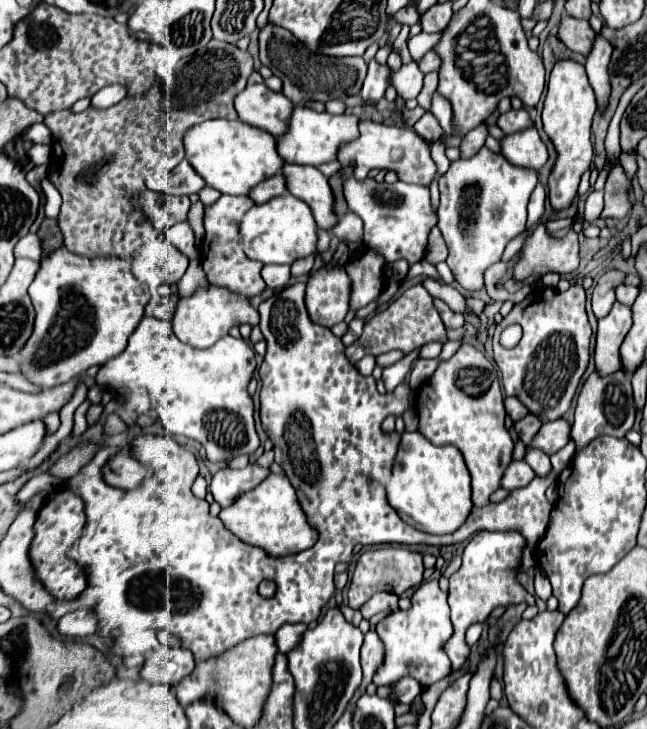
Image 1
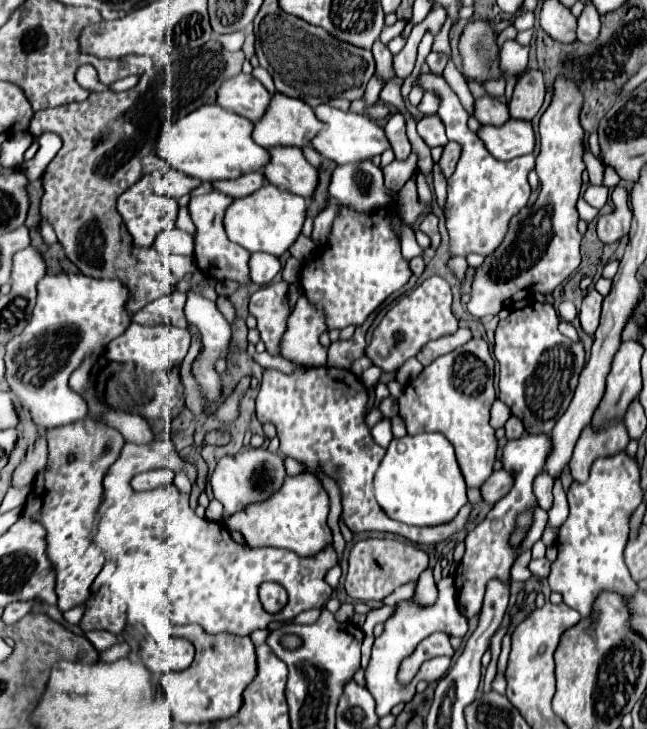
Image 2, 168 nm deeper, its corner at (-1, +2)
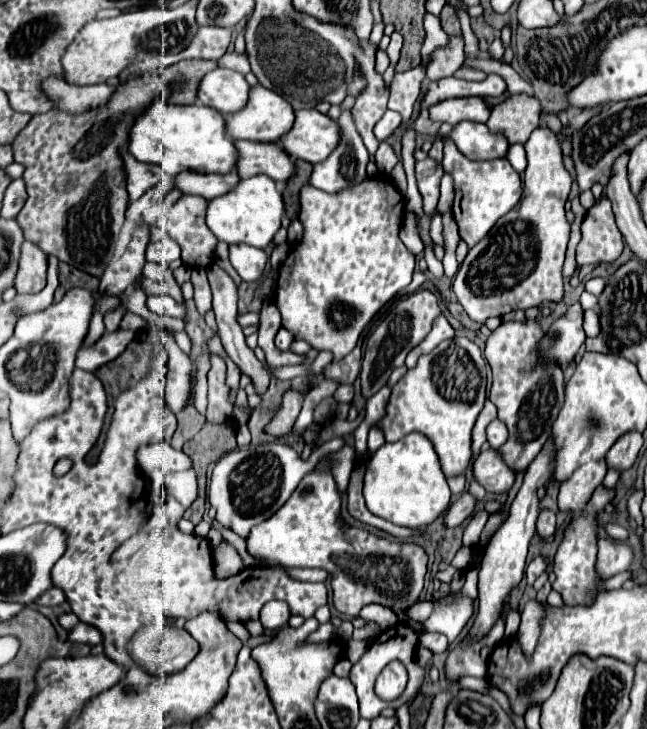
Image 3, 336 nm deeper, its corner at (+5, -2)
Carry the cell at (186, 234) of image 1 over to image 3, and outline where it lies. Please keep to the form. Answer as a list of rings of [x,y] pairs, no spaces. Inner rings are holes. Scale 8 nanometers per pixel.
[[[170,236],[162,238],[160,242],[152,242],[152,244],[148,244],[146,260],[150,260],[150,262],[156,262],[156,264],[162,264],[162,266],[168,266],[170,262],[174,262],[174,260],[178,260],[178,258],[180,258],[178,242],[172,240]]]

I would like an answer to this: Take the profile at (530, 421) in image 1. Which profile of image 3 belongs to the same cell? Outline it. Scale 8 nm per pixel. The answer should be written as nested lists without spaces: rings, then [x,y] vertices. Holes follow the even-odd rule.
[[[500,420],[490,422],[486,434],[488,434],[488,442],[492,444],[492,448],[500,448],[508,440],[508,428]]]

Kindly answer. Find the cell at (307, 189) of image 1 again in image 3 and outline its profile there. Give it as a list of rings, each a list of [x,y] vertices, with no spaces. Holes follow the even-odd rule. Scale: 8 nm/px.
[[[236,142],[238,148],[238,174],[240,178],[250,178],[258,174],[270,176],[278,186],[284,186],[296,172],[296,164],[290,154],[284,152],[280,144],[270,142]]]

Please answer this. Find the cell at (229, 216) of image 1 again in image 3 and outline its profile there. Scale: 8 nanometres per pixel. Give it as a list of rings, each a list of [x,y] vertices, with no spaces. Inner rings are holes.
[[[184,194],[170,210],[166,230],[182,248],[182,262],[190,268],[208,268],[216,256],[216,236],[206,226],[206,204],[202,196]]]

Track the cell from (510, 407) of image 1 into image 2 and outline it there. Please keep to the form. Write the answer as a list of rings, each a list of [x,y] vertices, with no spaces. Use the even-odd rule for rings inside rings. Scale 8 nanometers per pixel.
[[[494,400],[492,410],[490,410],[490,426],[492,426],[494,430],[496,430],[496,428],[502,428],[508,418],[510,418],[508,406],[502,404],[502,400]]]

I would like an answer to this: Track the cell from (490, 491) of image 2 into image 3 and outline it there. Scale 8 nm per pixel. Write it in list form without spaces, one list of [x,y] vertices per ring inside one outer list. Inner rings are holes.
[[[462,492],[462,496],[448,508],[446,512],[446,526],[458,526],[460,522],[464,522],[466,518],[470,518],[476,510],[476,498],[470,492]]]

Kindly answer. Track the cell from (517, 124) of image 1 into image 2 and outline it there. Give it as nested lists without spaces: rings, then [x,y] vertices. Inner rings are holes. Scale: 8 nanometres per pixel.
[[[480,96],[474,100],[474,118],[480,122],[480,124],[504,124],[510,114],[508,114],[508,106],[494,98],[494,96]]]

